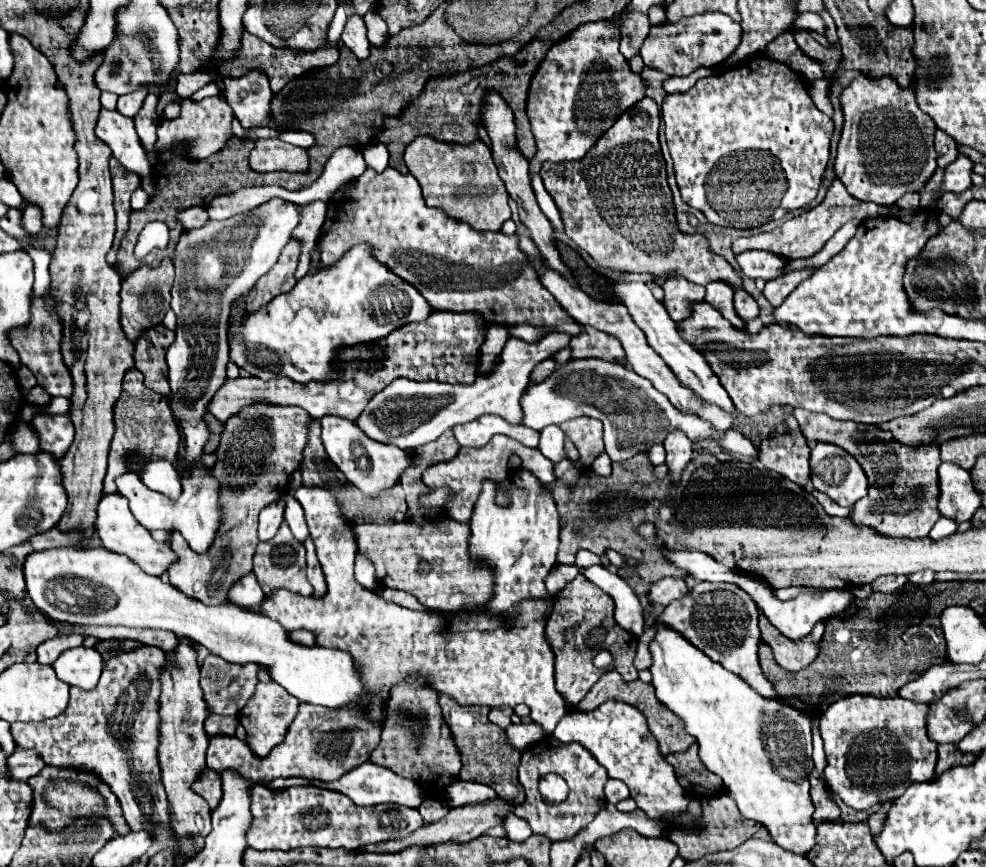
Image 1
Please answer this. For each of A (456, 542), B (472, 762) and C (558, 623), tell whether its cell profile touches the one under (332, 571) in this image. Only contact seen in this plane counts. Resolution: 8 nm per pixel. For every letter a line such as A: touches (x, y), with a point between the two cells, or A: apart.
A: touches (450, 613)
B: touches (462, 704)
C: touches (554, 665)

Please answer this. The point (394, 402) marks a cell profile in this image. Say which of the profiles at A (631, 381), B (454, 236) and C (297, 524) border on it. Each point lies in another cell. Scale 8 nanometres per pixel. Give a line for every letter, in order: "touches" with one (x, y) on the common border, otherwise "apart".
A: touches (520, 406)
B: touches (563, 332)
C: apart

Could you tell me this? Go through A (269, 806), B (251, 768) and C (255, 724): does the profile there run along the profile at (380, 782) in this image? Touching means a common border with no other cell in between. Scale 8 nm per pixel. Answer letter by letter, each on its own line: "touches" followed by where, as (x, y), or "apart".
A: touches (341, 794)
B: touches (318, 779)
C: apart

